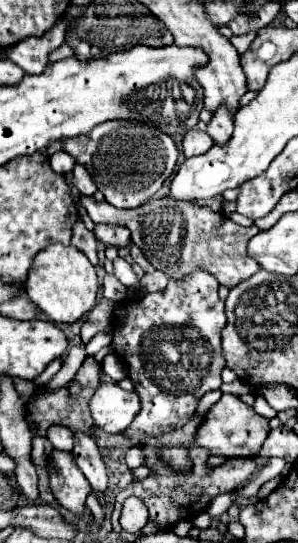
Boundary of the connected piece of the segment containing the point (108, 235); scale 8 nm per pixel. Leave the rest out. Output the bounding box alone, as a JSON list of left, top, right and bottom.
[95,224,129,248]

